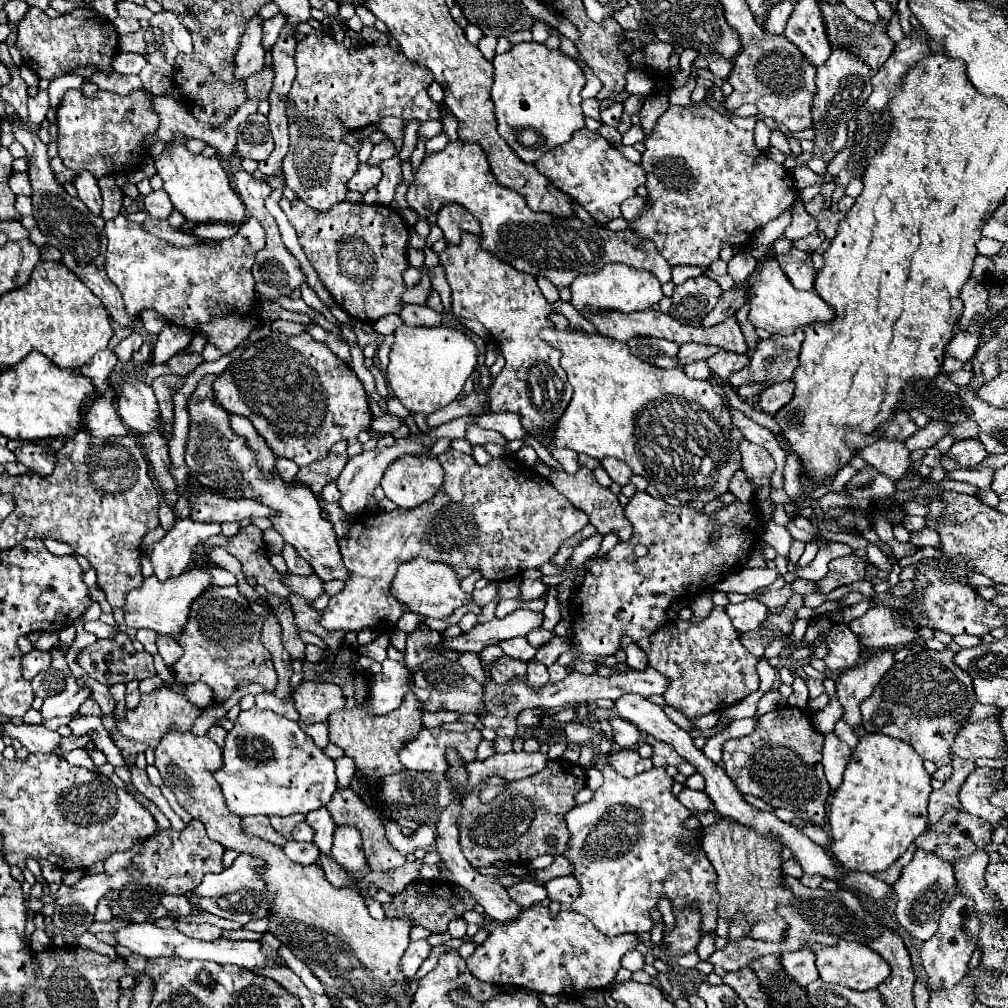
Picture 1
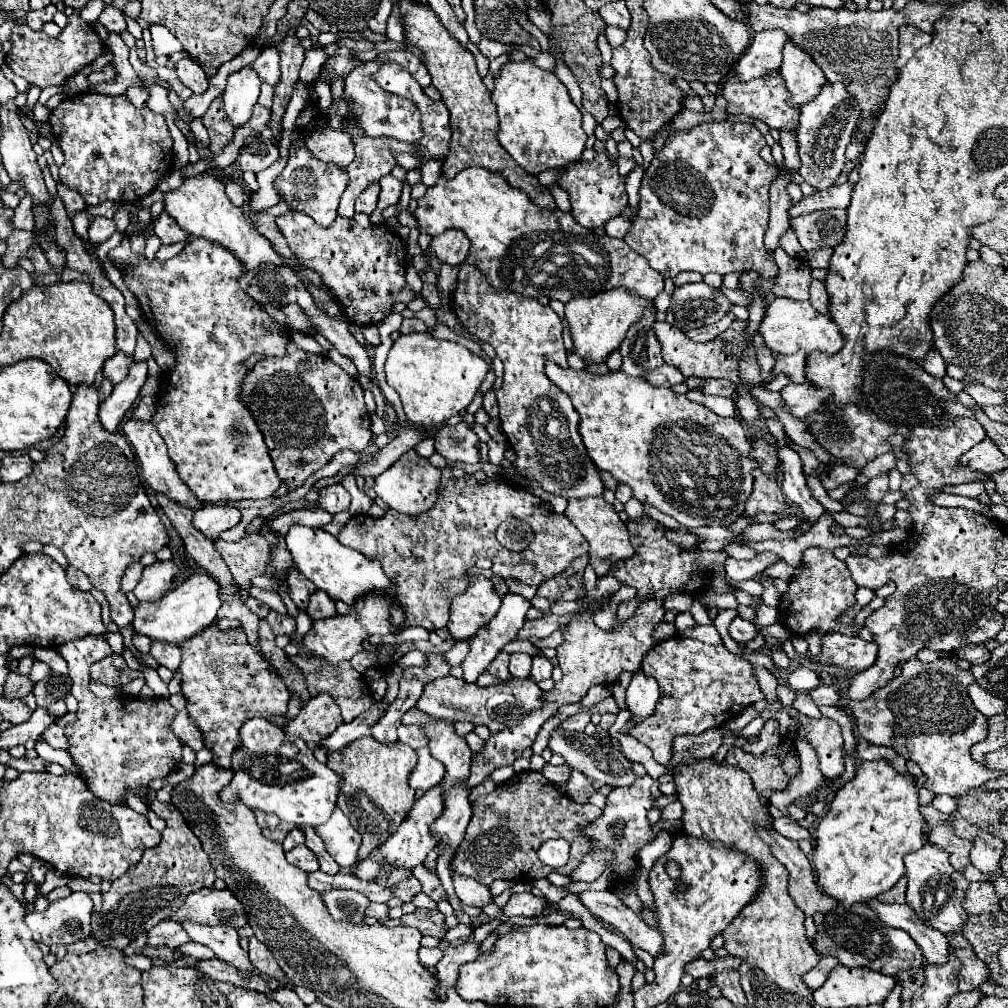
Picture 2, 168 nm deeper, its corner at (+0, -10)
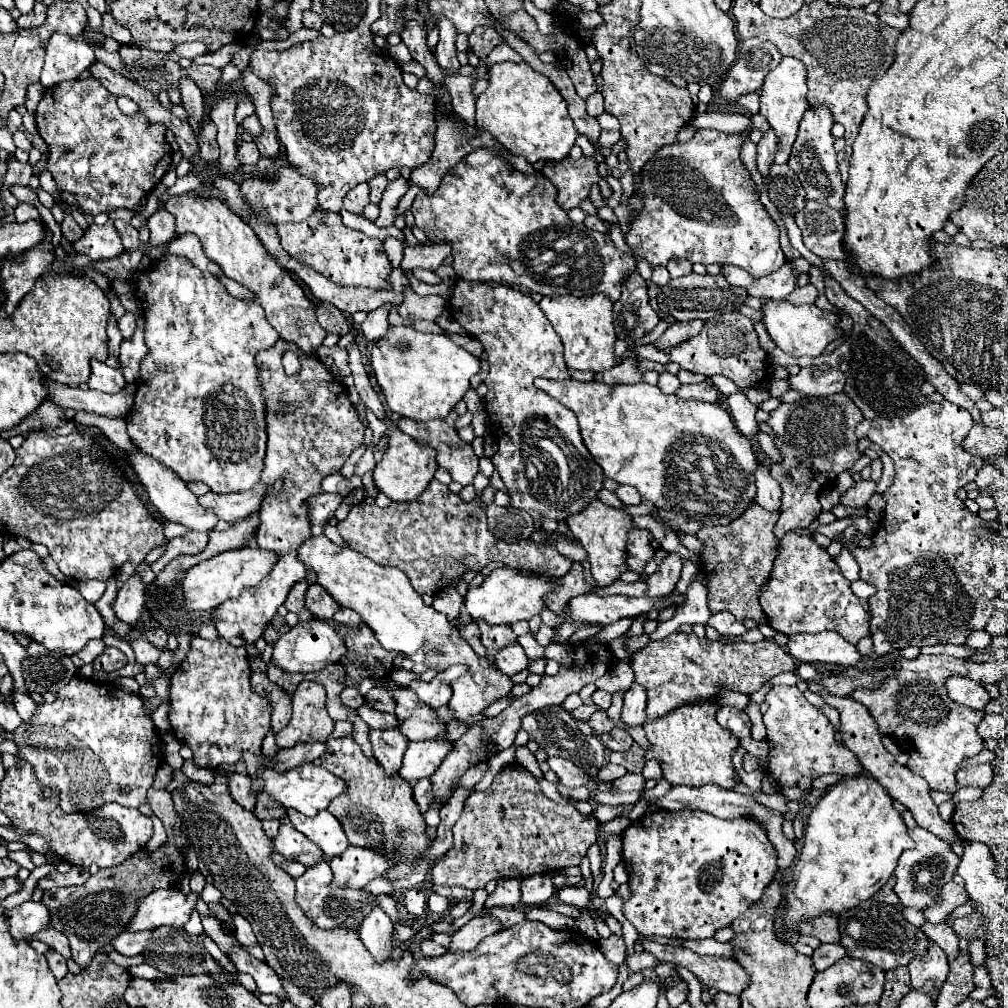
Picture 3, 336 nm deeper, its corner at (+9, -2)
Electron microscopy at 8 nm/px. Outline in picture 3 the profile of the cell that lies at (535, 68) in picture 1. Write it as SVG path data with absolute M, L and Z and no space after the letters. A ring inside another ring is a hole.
M495 63L489 69L489 87L477 99L479 131L489 131L505 149L523 155L529 163L561 161L577 139L577 129L567 113L567 103L555 85L527 63Z

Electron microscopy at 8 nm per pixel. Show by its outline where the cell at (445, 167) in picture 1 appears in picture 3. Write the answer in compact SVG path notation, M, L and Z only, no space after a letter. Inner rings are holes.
M475 149L475 151L471 151L469 155L465 155L465 157L461 159L461 163L457 163L453 169L449 169L449 171L445 173L445 177L443 177L439 189L437 189L433 195L427 195L425 191L421 191L421 193L417 195L417 199L413 201L411 213L413 213L413 217L415 217L415 225L421 227L421 229L425 231L425 235L427 235L429 241L433 241L433 243L451 243L451 247L453 247L453 259L455 259L453 269L455 269L457 275L459 275L461 279L465 279L465 281L483 281L483 283L491 283L491 281L493 281L493 283L511 285L511 287L525 285L529 291L541 293L541 295L569 295L569 293L571 293L571 295L575 295L575 297L589 297L589 295L601 293L601 295L609 297L611 303L615 303L615 301L619 299L619 295L621 295L623 277L625 277L629 271L635 269L635 259L629 257L629 255L625 255L625 253L621 253L621 251L617 251L615 245L613 245L613 241L609 239L609 235L591 231L591 229L587 229L583 223L573 223L573 221L567 217L567 213L565 213L561 207L557 207L557 203L555 203L555 193L557 193L557 191L555 191L553 183L549 183L543 175L525 175L525 173L521 173L521 171L511 169L511 165L509 165L505 159L501 159L499 155L495 155L493 151L489 151L489 149Z

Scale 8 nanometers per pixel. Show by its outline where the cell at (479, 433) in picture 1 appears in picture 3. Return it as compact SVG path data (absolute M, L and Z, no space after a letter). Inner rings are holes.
M399 419L397 429L411 435L421 445L437 443L437 463L445 471L449 471L451 479L461 483L463 487L473 485L475 475L479 473L479 459L475 457L471 443L459 439L455 427L445 421L429 421L429 423L413 423L413 419Z

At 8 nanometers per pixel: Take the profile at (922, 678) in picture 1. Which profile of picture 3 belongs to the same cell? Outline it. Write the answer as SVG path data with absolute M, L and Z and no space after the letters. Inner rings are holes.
M919 655L917 659L897 659L895 667L897 675L893 679L887 679L879 689L873 691L853 691L853 699L871 711L883 735L891 737L897 745L903 745L903 751L909 753L909 771L921 775L931 789L953 795L959 789L955 781L959 763L983 749L983 739L977 735L977 723L985 717L985 713L953 703L945 693L945 679L959 675L977 683L989 683L989 671L997 669L999 681L1003 681L1003 663L975 663L947 655Z

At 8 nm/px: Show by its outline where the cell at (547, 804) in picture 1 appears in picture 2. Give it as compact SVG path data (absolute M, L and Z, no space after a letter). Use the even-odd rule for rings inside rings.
M524 771L514 775L506 783L498 785L490 795L478 797L472 807L474 815L452 865L460 875L472 877L486 885L490 885L494 879L532 883L552 871L570 875L572 869L590 851L590 841L582 835L582 827L592 823L602 813L594 805L580 805L572 801L556 785L544 783L544 775L538 771ZM556 837L562 837L570 843L570 859L564 867L552 869L540 863L536 851L544 841Z

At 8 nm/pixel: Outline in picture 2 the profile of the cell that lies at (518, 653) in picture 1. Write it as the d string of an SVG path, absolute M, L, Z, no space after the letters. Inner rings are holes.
M512 653L510 655L510 673L512 673L512 677L526 679L530 675L530 665L532 665L532 657L528 653Z

